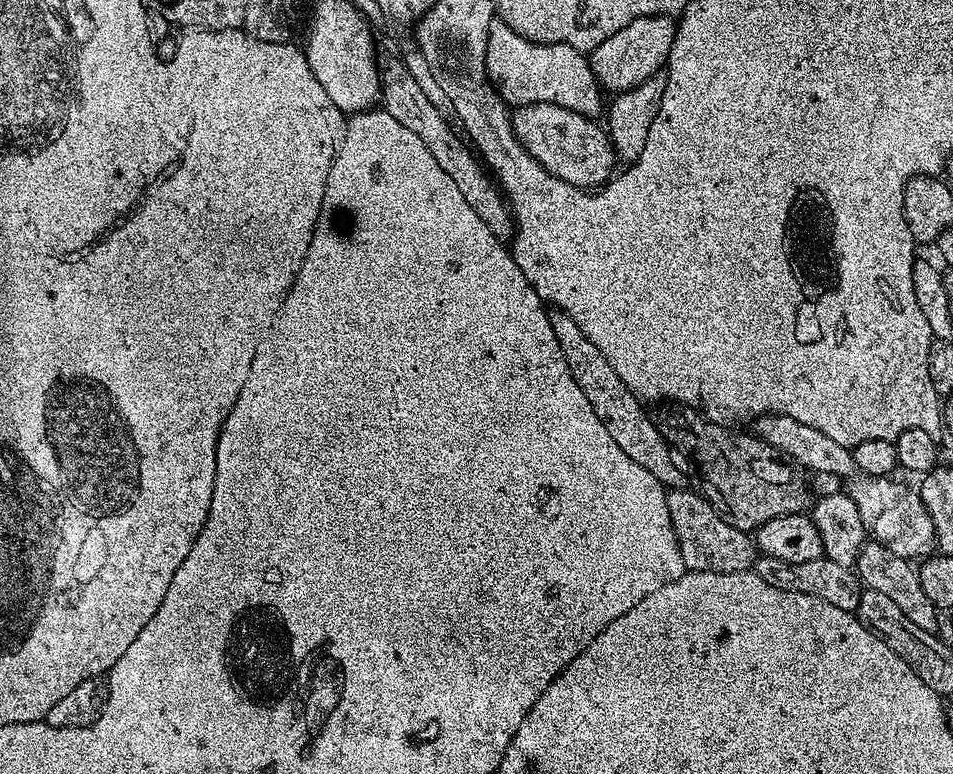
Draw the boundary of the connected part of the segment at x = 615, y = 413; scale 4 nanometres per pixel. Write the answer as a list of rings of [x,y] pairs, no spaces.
[[[559,310],[549,311],[548,318],[554,328],[554,338],[558,338],[558,346],[562,346],[562,354],[566,358],[566,366],[570,366],[574,382],[578,382],[590,406],[594,406],[594,414],[598,414],[606,430],[610,430],[610,438],[614,438],[614,442],[618,442],[623,452],[630,454],[630,458],[634,458],[634,462],[638,462],[642,470],[650,470],[650,474],[654,474],[660,484],[679,485],[676,483],[682,476],[681,469],[672,463],[672,450],[668,447],[668,441],[657,421],[648,417],[648,412],[644,409],[647,407],[626,386],[626,382],[622,382],[622,378],[614,374],[606,358],[602,358],[602,350],[598,350],[598,346],[594,346],[594,342],[590,342],[590,338],[586,338],[582,330],[578,330],[574,318]]]

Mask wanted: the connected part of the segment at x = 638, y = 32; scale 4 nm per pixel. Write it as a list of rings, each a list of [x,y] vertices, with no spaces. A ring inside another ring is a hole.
[[[647,16],[634,18],[634,22],[630,22],[630,26],[622,26],[618,34],[610,34],[610,38],[606,38],[606,42],[588,56],[588,64],[594,70],[594,78],[601,89],[612,94],[625,92],[646,82],[646,78],[657,75],[668,63],[676,25],[677,21],[670,16]]]

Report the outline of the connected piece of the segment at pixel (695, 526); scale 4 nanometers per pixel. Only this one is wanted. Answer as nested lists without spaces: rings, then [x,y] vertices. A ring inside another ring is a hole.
[[[686,490],[686,548],[680,548],[681,565],[689,572],[747,572],[757,560],[758,549],[749,533],[730,526],[714,510],[712,500],[702,497],[696,490]]]

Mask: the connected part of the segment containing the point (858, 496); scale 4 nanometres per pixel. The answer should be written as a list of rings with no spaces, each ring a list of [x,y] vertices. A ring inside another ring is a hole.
[[[860,474],[847,481],[846,495],[854,502],[854,506],[858,506],[865,533],[875,543],[886,546],[890,554],[915,561],[927,557],[937,547],[934,522],[915,487],[907,488],[899,484],[896,478]]]

